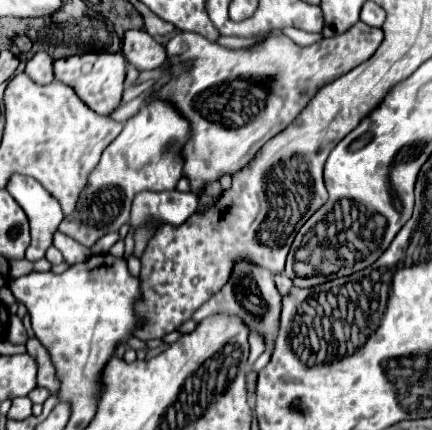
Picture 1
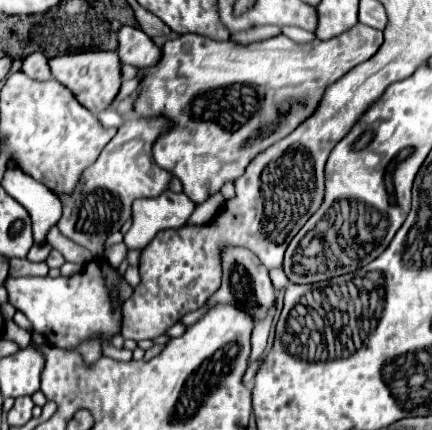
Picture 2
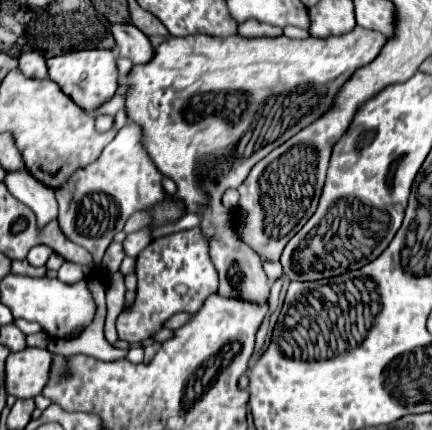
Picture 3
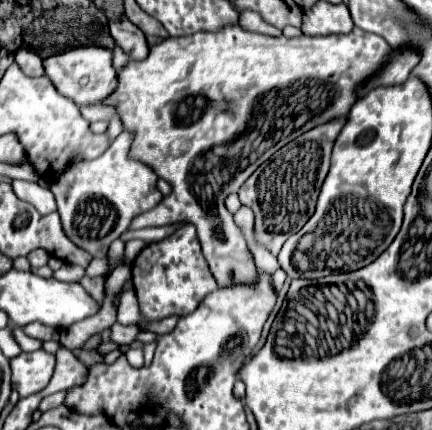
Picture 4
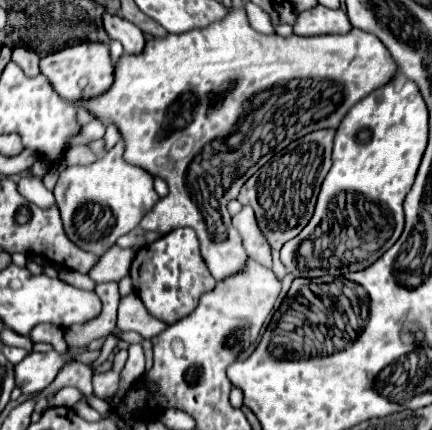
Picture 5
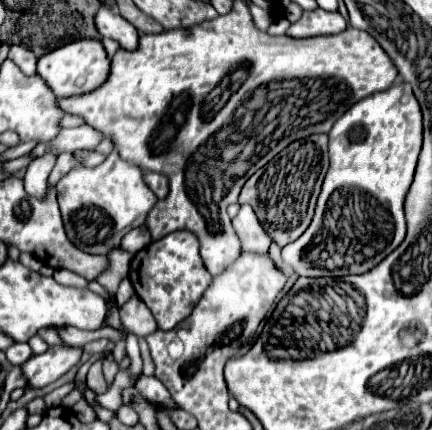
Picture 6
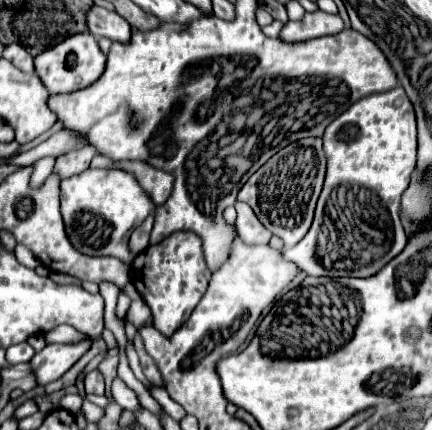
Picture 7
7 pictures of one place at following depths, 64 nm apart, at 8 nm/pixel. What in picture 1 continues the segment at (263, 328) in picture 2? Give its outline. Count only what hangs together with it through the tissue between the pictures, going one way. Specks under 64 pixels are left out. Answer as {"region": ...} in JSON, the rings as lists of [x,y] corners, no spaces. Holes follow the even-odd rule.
{"region":[[[250,332],[248,341],[250,345],[248,363],[252,365],[265,351],[265,344],[263,338],[256,332]]]}

